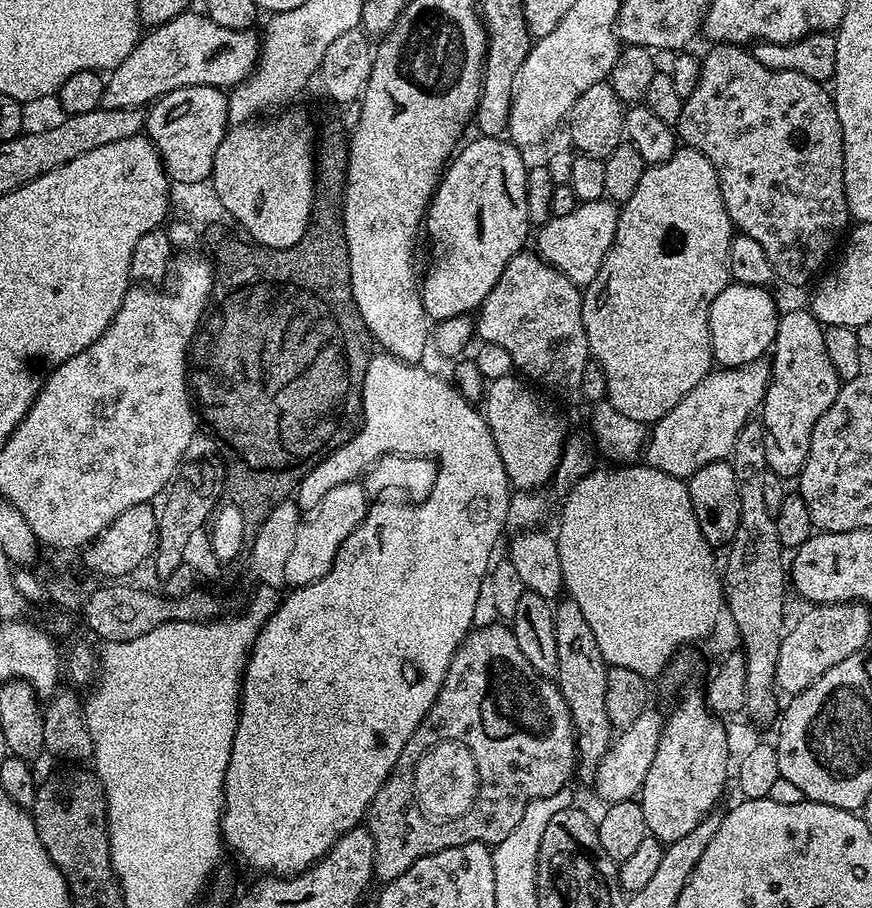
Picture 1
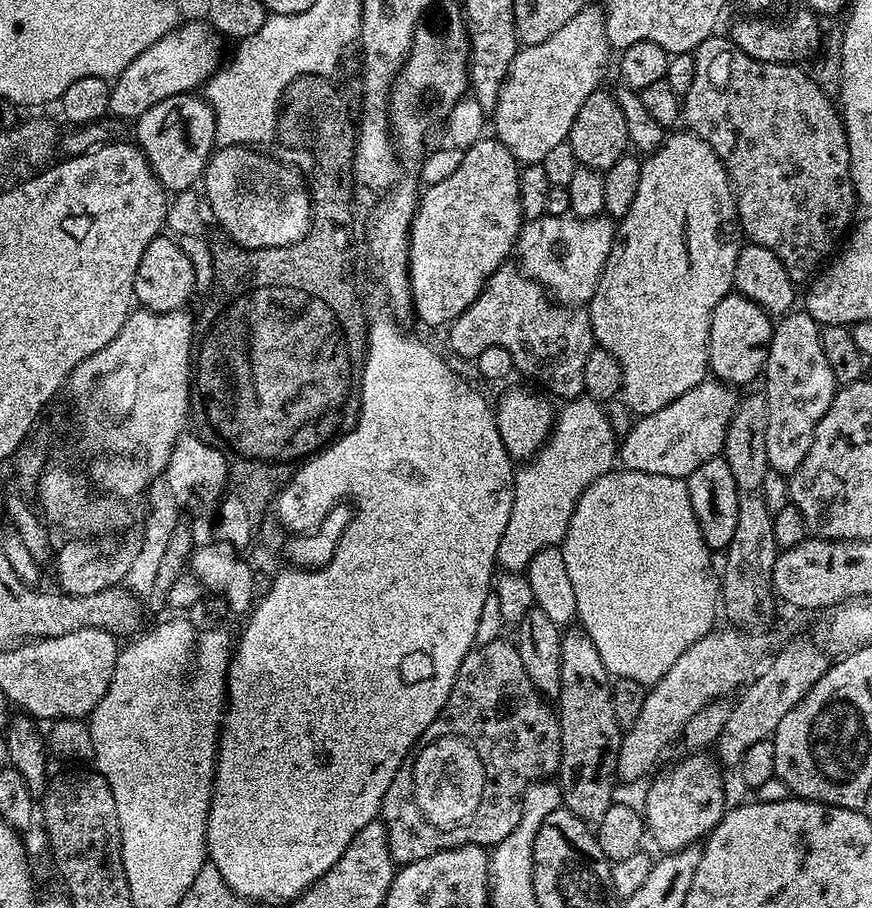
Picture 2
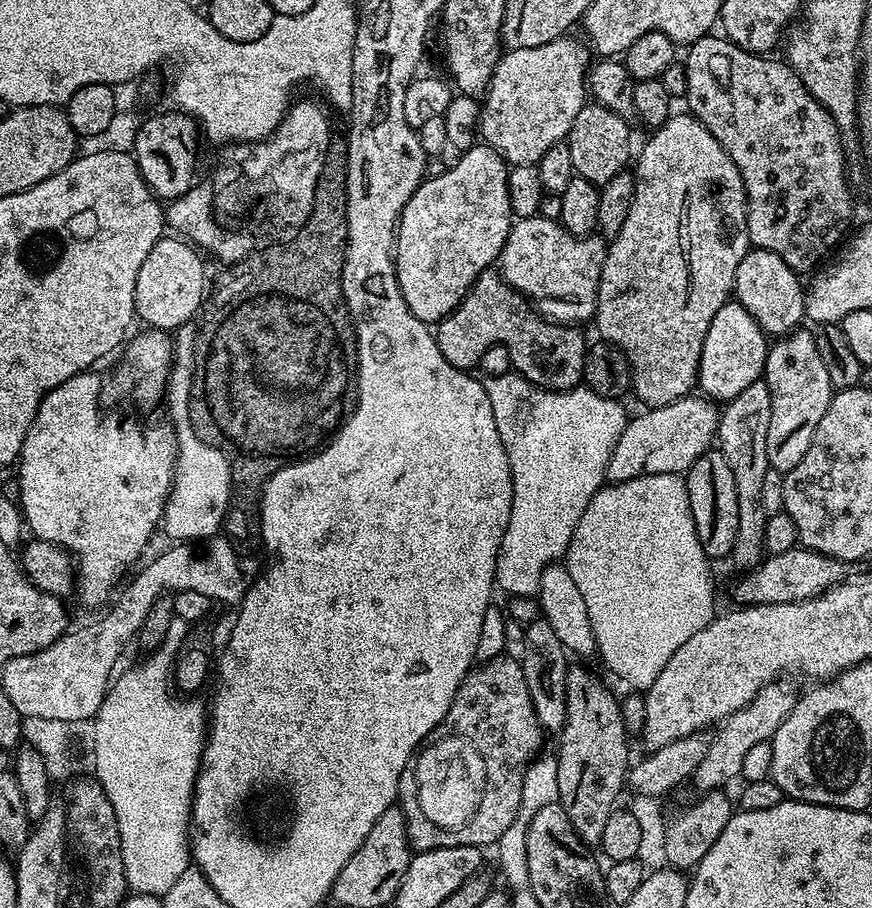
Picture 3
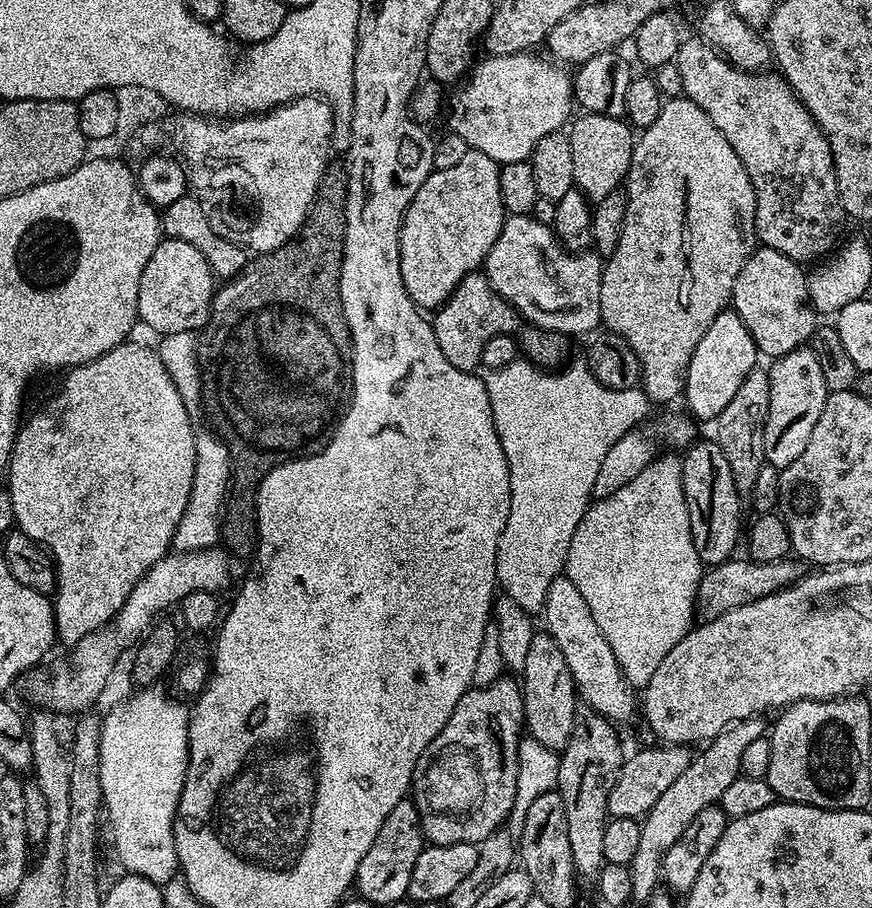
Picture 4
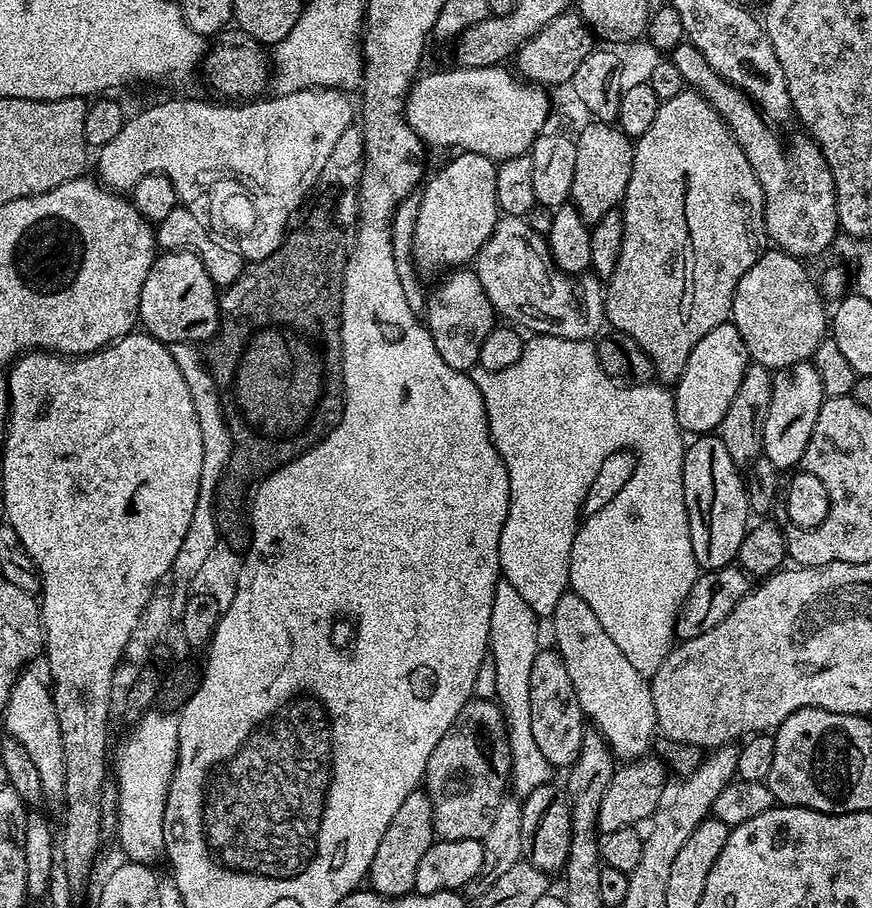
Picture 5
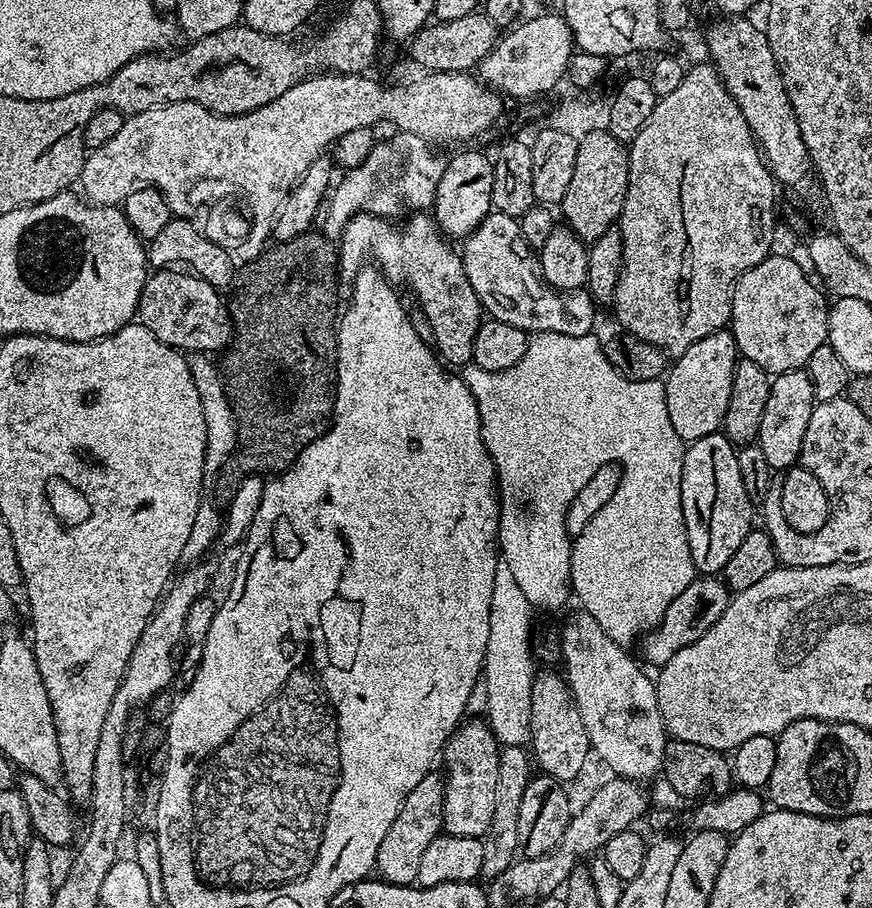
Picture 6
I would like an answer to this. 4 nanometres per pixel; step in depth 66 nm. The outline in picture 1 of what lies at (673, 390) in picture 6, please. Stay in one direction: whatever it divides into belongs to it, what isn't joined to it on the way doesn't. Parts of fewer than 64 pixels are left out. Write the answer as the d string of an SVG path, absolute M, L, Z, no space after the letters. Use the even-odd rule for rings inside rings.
M729 282L714 298L710 306L710 342L712 358L719 367L737 368L769 355L781 313L776 312L776 300L768 293L767 287L758 288L749 284Z

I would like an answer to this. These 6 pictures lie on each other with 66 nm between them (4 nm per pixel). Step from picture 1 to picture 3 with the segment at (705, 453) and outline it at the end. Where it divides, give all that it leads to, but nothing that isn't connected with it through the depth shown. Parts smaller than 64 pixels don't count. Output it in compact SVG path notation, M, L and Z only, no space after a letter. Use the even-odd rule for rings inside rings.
M689 394L674 402L662 405L661 408L644 410L641 416L634 415L627 421L625 428L618 438L614 452L610 456L607 479L613 484L621 484L635 476L648 474L677 474L687 473L691 464L698 462L704 452L713 447L716 440L716 427L720 425L720 412L712 400L700 394Z

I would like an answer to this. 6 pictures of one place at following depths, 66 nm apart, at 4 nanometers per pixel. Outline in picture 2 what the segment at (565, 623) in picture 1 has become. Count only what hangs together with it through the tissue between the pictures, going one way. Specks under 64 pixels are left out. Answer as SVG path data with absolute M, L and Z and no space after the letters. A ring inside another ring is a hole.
M572 626L562 635L562 678L560 679L560 695L558 697L558 715L560 718L560 771L558 783L564 795L563 807L569 808L578 818L589 822L598 822L606 810L614 803L612 787L618 784L616 763L620 753L622 727L614 714L613 677L608 675L606 666L602 666L602 658L598 650L594 650L594 642L579 626Z

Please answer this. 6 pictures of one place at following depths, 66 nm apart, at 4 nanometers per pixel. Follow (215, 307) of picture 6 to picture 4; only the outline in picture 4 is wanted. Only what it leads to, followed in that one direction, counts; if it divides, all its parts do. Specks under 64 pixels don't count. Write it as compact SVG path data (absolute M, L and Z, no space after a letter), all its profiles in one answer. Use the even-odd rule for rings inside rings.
M161 239L139 279L137 317L158 336L199 331L208 322L214 282L214 273L196 246L181 239Z

